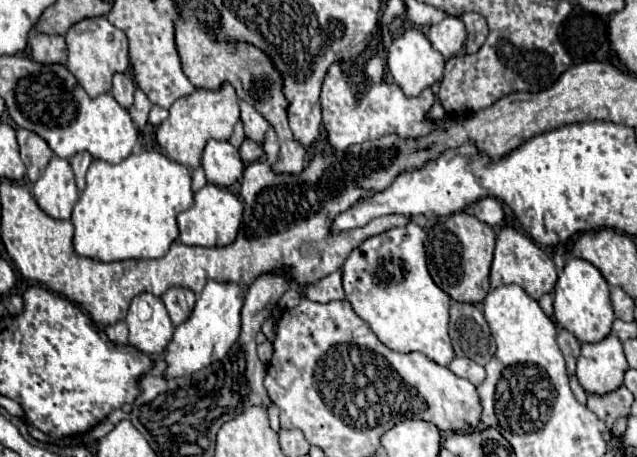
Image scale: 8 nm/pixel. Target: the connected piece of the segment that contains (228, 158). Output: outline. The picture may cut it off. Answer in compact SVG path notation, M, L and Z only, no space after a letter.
M210 139L202 153L202 167L206 181L218 187L230 187L242 177L244 165L238 155L238 149L228 141Z

